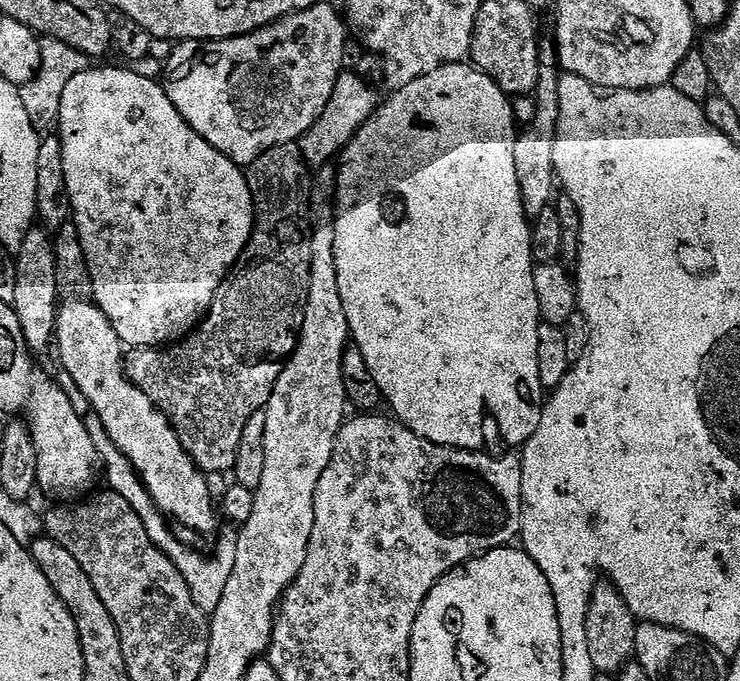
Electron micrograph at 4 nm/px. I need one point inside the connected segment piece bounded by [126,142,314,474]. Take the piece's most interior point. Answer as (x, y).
(208, 385)

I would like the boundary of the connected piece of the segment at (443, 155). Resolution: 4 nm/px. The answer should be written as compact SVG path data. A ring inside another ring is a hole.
M468 62L458 64L444 64L441 68L430 70L422 78L410 82L406 86L395 89L388 101L377 107L375 114L354 134L354 138L340 153L338 167L336 168L336 225L334 226L334 266L338 270L338 294L342 294L342 310L346 310L346 322L350 333L351 343L362 350L362 358L366 358L366 366L370 366L370 374L374 374L374 382L378 382L381 397L392 407L391 415L400 423L407 426L414 434L426 438L435 444L447 448L471 448L480 450L484 445L484 415L489 412L496 419L500 427L500 436L508 444L523 446L527 444L534 430L538 430L538 422L542 422L544 405L546 403L546 390L542 386L542 378L538 374L538 330L541 326L540 307L538 306L538 290L534 290L534 274L536 261L532 259L532 224L529 217L524 214L522 194L518 186L518 170L514 170L514 142L518 135L518 123L512 113L512 100L503 92L495 81L486 73Z

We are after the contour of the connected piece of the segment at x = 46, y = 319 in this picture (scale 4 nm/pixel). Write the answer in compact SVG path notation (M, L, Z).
M34 226L27 232L14 256L15 290L14 298L10 302L18 314L22 325L23 337L27 346L34 354L40 354L47 347L50 348L55 337L56 320L59 312L60 285L57 280L57 266L55 262L54 244L51 235L41 227Z

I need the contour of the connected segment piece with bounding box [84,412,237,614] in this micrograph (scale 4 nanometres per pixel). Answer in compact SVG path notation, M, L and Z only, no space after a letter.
M91 412L84 417L84 425L90 438L94 439L96 452L99 453L101 463L106 468L106 478L108 480L107 487L120 497L129 502L135 513L143 519L143 525L146 526L146 532L150 534L151 541L154 542L159 549L178 566L178 570L183 574L184 581L190 586L190 594L194 598L194 606L198 606L198 610L206 613L212 613L218 610L218 602L222 602L222 594L226 591L226 582L230 582L230 574L234 570L234 558L236 557L236 537L235 531L228 532L216 544L216 553L207 560L204 556L199 556L196 552L188 552L185 556L180 556L180 544L176 541L175 536L168 528L169 521L167 517L160 511L153 499L150 498L149 492L140 480L133 464L116 446L112 439L105 432L105 426L98 415Z

